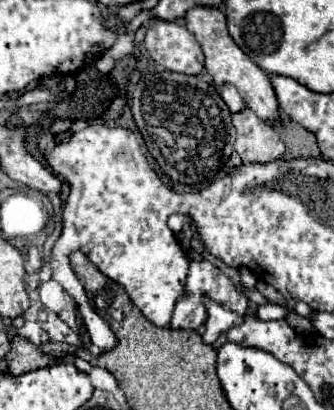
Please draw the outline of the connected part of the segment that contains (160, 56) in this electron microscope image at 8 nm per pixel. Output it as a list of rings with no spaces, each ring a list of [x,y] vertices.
[[[157,21],[147,29],[145,47],[149,57],[167,71],[199,75],[205,67],[201,45],[185,25]]]

